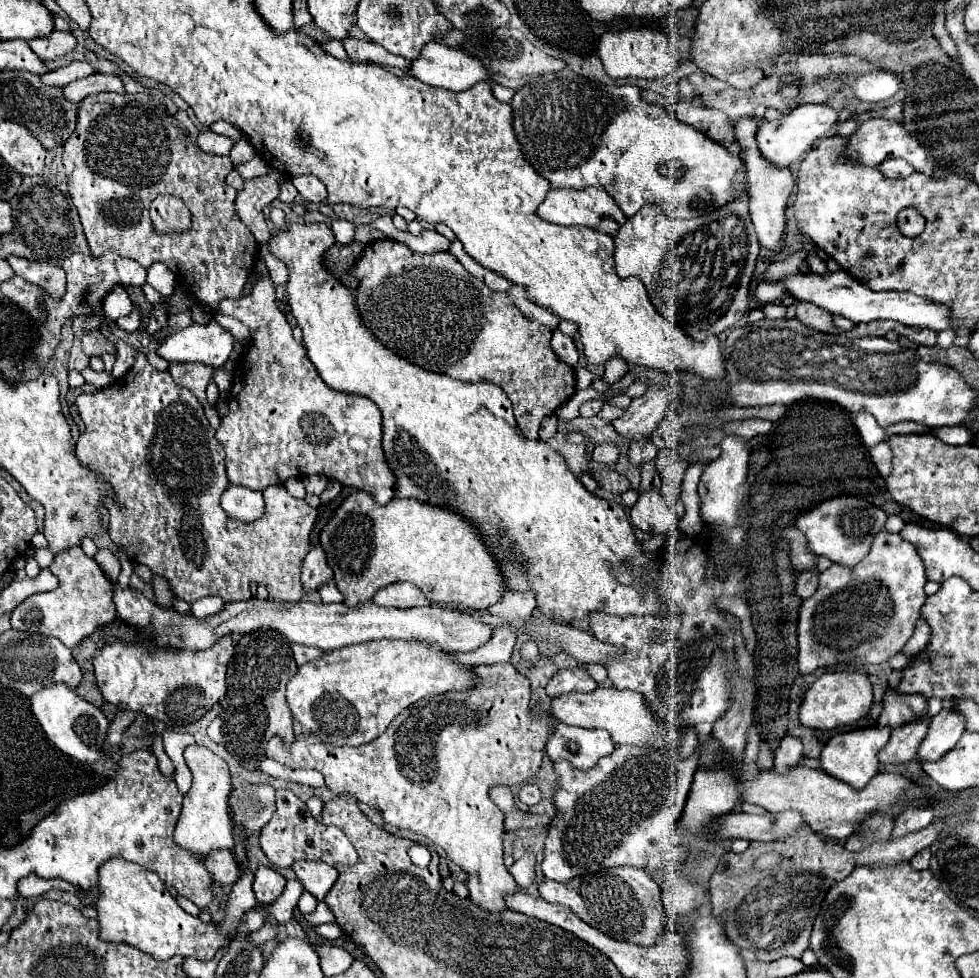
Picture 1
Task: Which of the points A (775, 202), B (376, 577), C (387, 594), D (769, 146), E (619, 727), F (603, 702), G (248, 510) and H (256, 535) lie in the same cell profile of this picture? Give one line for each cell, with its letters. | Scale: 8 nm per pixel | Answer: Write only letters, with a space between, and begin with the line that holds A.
A
B
C
D
E F
G
H

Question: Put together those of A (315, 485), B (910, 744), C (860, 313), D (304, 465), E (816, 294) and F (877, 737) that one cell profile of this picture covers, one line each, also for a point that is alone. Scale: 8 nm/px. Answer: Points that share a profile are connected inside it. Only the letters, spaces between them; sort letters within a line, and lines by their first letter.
A
B
C E
D
F

